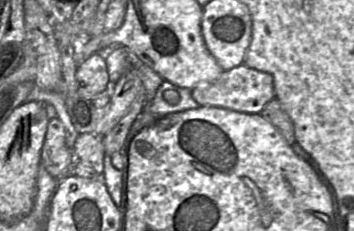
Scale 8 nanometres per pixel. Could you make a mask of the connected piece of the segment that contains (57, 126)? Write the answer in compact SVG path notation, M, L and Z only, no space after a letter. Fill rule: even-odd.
M57 117L48 121L40 164L57 181L74 174L75 155L65 143L65 128Z

